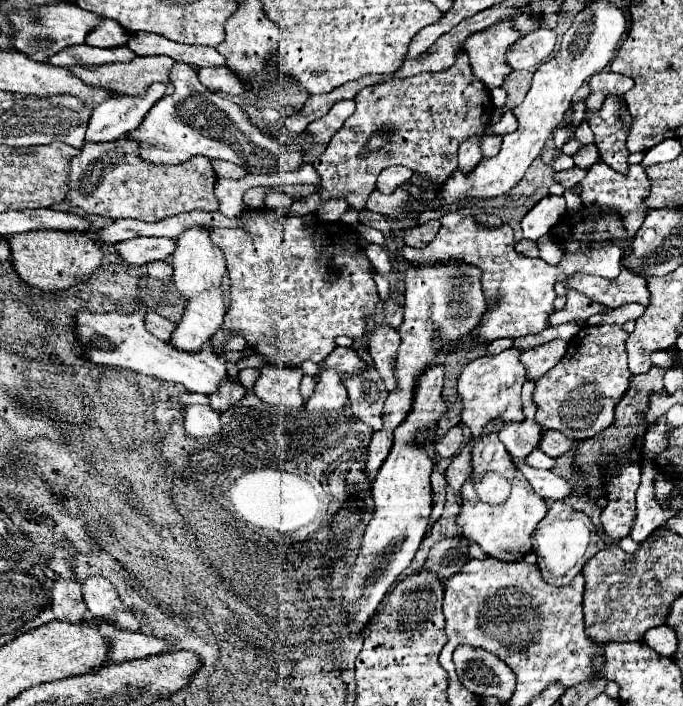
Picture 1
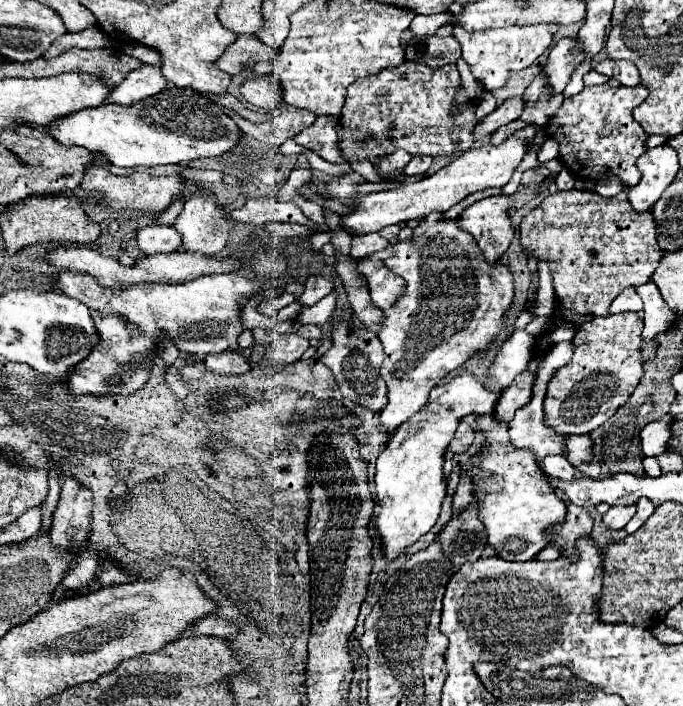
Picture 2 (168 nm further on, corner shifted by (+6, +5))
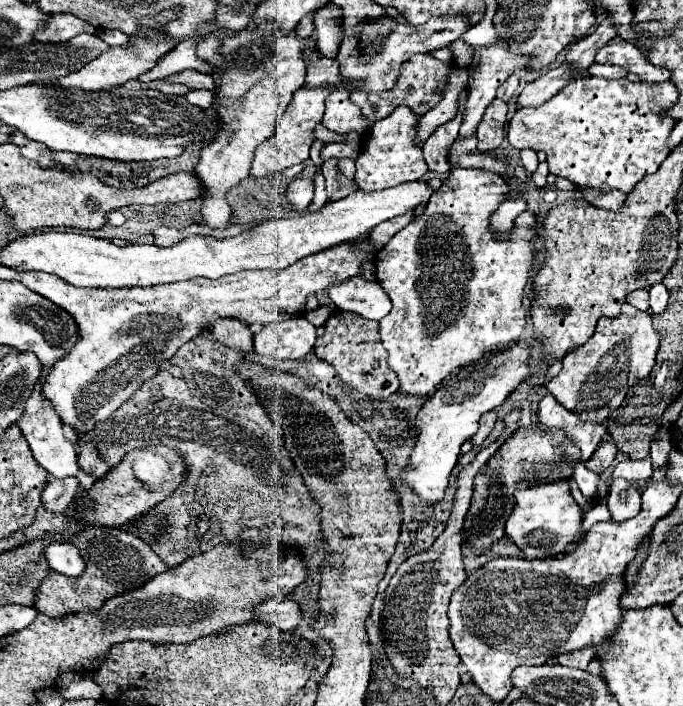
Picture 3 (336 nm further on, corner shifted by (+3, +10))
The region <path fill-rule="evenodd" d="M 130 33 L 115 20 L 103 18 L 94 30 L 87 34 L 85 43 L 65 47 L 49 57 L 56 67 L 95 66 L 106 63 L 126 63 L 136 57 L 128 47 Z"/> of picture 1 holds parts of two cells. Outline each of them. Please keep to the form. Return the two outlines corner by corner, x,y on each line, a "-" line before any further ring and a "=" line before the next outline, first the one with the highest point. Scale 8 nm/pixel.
103,18
102,22
87,34
85,44
97,48
120,47
127,45
129,36
130,33
115,20
=
82,43
71,47
65,47
61,51
49,57
50,65
56,67
71,66
95,66
106,63
126,63
135,58
136,54
128,45
110,48
91,47

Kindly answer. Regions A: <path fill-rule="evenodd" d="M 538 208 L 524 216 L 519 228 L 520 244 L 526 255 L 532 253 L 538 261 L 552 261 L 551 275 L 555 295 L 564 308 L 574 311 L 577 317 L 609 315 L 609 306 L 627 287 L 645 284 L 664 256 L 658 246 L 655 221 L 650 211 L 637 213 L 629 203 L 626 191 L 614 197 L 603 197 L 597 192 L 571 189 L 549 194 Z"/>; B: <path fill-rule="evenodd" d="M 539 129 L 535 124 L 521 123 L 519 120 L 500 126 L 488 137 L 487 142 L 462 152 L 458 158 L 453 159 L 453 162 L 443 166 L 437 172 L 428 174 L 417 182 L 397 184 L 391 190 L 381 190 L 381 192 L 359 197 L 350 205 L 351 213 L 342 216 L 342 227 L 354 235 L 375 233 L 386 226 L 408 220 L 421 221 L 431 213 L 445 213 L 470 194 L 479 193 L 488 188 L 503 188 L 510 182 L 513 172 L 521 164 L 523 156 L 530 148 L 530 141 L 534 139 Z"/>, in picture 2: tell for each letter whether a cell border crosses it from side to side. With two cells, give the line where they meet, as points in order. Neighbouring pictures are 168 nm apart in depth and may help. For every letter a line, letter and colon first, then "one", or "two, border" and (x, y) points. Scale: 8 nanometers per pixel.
A: one
B: two, border (528, 125), (516, 129), (496, 145), (487, 142)

